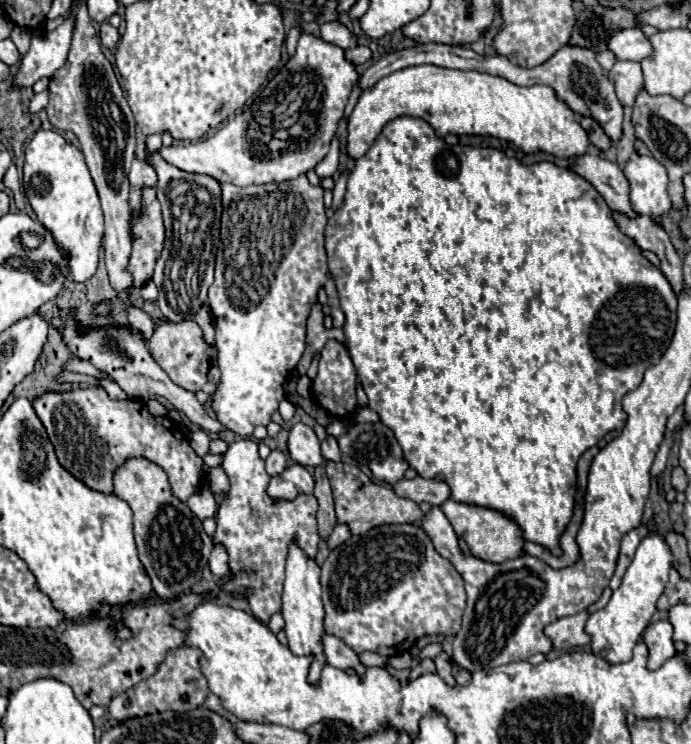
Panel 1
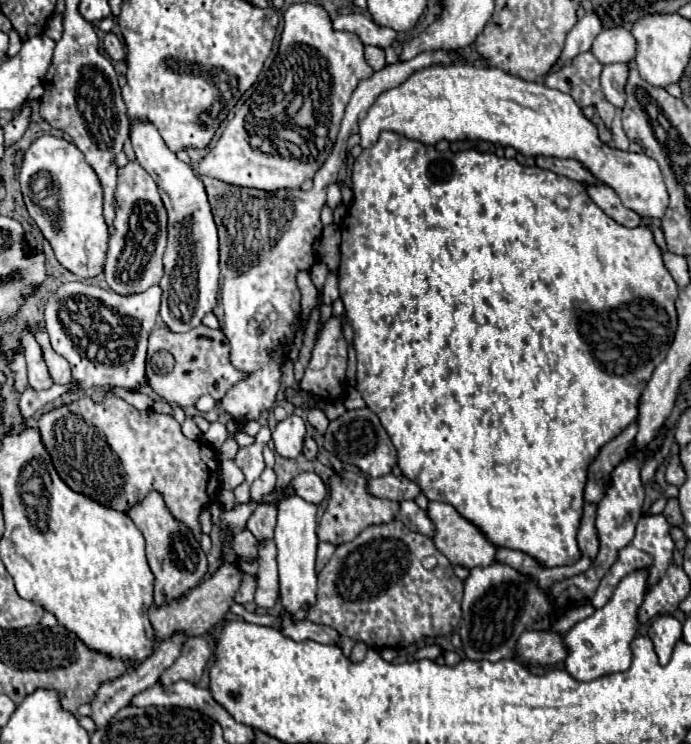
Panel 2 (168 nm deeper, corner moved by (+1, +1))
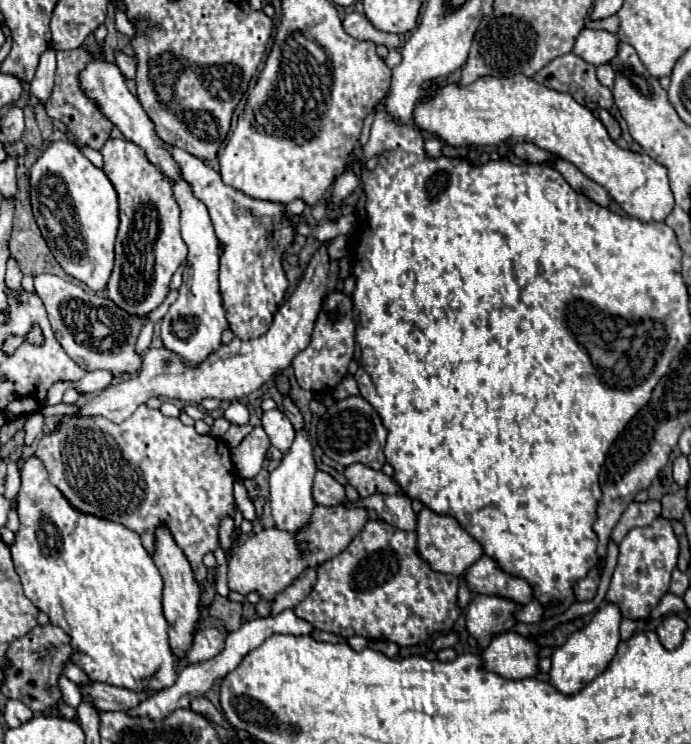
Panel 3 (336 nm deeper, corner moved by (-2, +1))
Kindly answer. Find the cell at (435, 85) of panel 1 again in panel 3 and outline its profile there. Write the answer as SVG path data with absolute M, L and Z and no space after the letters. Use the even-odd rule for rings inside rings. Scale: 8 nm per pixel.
M514 75L514 77L504 77L504 79L480 77L474 83L470 83L468 87L458 87L456 83L440 87L440 89L432 91L432 95L424 103L416 105L414 123L420 129L440 135L448 145L454 145L454 147L466 147L466 145L508 145L508 147L512 147L522 141L534 143L540 149L546 149L552 155L558 155L558 157L570 161L572 165L576 165L588 179L602 185L610 193L610 197L630 217L636 217L646 223L664 221L670 215L670 211L674 209L674 195L672 195L672 189L668 183L668 173L662 165L658 165L646 153L634 153L634 151L618 147L610 139L602 121L596 119L590 109L576 103L572 99L572 95L552 91L524 75Z

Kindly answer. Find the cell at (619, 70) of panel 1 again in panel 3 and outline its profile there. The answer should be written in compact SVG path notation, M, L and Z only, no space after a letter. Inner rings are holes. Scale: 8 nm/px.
M598 65L596 67L596 77L598 77L598 81L602 85L612 89L612 85L614 85L614 69L610 65Z

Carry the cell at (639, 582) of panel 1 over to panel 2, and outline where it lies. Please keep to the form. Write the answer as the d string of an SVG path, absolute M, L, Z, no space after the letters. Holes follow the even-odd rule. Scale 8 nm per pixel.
M637 569L621 579L617 585L611 601L597 609L591 617L579 621L567 635L565 645L569 649L569 655L565 659L565 669L577 679L577 681L593 681L595 677L603 677L609 673L627 671L631 667L631 641L637 635L639 629L639 609L643 605L643 599L649 589L649 571Z

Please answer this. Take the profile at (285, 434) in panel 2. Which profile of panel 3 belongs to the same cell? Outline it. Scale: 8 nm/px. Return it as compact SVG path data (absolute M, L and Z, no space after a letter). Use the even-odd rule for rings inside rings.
M280 409L262 413L262 429L266 431L266 435L270 437L270 443L276 449L280 449L282 453L286 449L290 449L290 445L294 441L294 427Z

